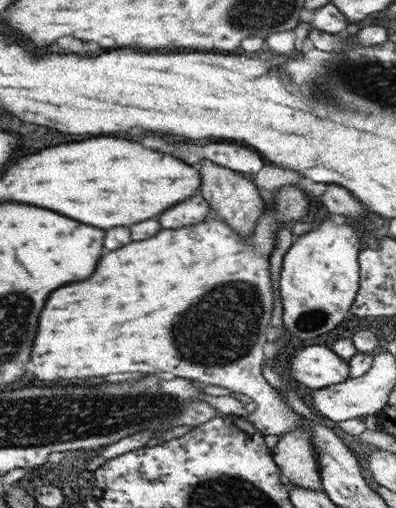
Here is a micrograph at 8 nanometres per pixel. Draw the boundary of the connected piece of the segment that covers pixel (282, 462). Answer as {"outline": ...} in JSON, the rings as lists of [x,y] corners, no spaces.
{"outline":[[[296,428],[292,432],[280,434],[277,445],[272,449],[272,458],[287,482],[324,491],[317,468],[316,452],[312,448],[312,436],[306,428]]]}

